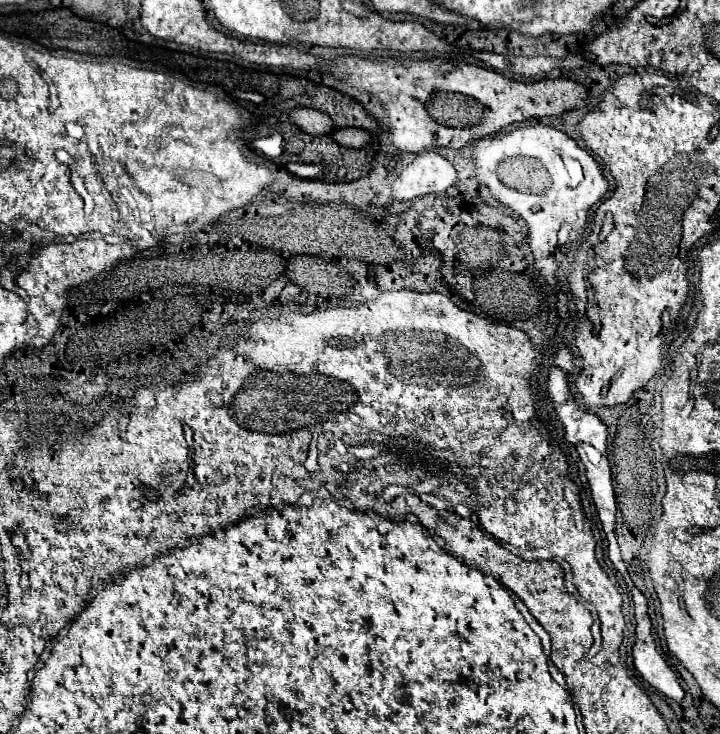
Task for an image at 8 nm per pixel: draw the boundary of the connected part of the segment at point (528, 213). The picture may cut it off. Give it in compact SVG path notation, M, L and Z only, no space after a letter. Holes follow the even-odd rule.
M524 125L492 139L480 139L472 145L470 159L480 185L490 189L496 201L526 221L530 229L528 245L534 253L536 267L544 275L552 275L554 269L550 265L556 261L550 261L550 257L556 251L558 229L568 223L576 233L582 233L590 207L608 191L608 181L598 163L568 135L548 125ZM568 184L574 184L574 189Z

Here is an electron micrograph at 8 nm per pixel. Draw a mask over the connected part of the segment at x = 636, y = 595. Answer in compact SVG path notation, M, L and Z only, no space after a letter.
M618 567L618 571L624 575L628 589L634 599L634 609L636 609L636 643L634 643L634 667L642 675L644 681L648 681L652 687L662 691L666 697L674 701L684 699L684 689L680 687L676 673L666 665L662 655L656 651L656 643L652 639L652 623L648 617L648 605L646 597L632 585L626 567Z

